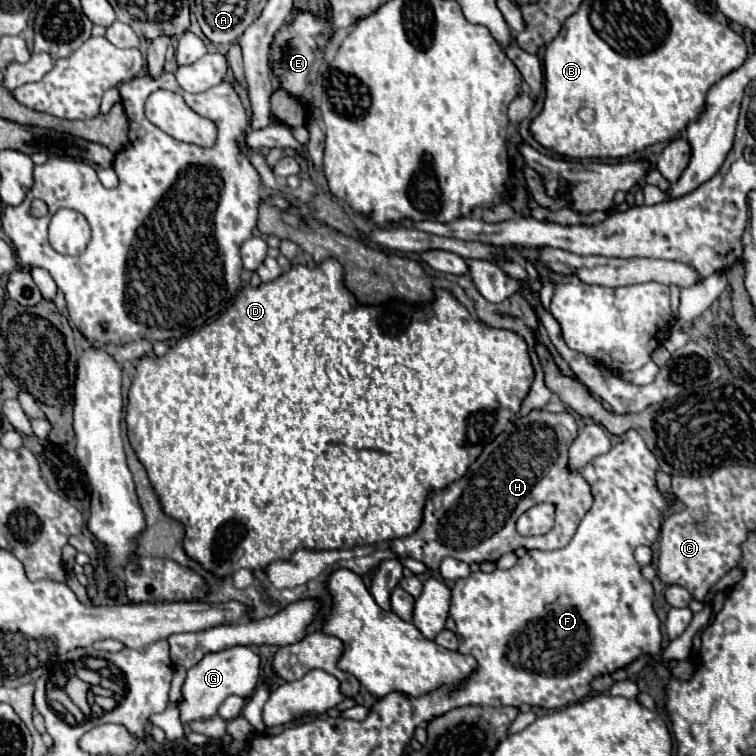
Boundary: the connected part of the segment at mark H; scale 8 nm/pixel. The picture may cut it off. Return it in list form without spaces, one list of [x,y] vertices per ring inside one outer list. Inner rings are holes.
[[[539,409],[537,413],[533,411],[527,417],[521,417],[517,421],[517,431],[511,437],[499,437],[493,443],[489,443],[479,459],[471,465],[471,469],[465,473],[467,477],[461,477],[459,481],[447,485],[443,491],[433,491],[427,497],[427,507],[425,507],[425,517],[421,527],[405,537],[405,539],[393,539],[389,547],[401,555],[401,557],[411,557],[427,565],[431,573],[439,571],[439,565],[445,557],[455,557],[465,563],[483,563],[483,561],[497,561],[501,555],[511,553],[519,547],[531,551],[531,549],[541,549],[541,551],[553,551],[565,547],[579,521],[583,515],[589,511],[593,503],[593,493],[591,489],[583,489],[583,479],[581,475],[573,473],[567,463],[569,463],[569,443],[577,437],[577,423],[569,413],[549,413],[545,409]],[[539,503],[551,503],[555,507],[555,525],[547,535],[541,537],[523,537],[515,529],[515,521],[519,515],[529,511],[531,507]]]

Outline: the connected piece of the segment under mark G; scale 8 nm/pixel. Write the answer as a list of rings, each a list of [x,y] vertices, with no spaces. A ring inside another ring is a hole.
[[[235,645],[223,651],[207,653],[195,667],[187,671],[187,679],[183,685],[183,697],[185,701],[179,705],[181,709],[181,723],[187,725],[197,719],[209,719],[217,713],[219,705],[229,697],[229,695],[239,695],[239,697],[249,697],[257,683],[259,683],[259,671],[261,671],[261,661],[259,655],[251,647]]]

